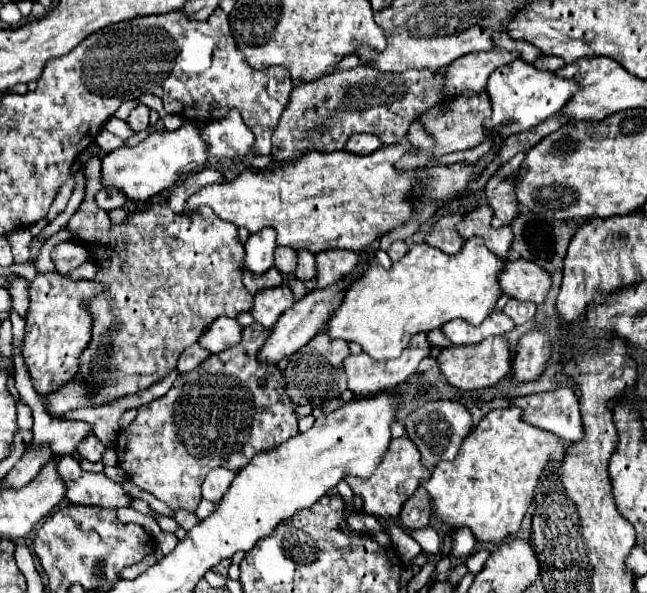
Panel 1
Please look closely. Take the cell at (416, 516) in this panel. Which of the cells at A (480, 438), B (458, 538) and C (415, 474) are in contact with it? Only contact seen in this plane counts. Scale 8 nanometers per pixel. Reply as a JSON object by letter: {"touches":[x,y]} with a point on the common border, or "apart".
{"A":{"touches":[429,497]},"B":"apart","C":{"touches":[407,499]}}

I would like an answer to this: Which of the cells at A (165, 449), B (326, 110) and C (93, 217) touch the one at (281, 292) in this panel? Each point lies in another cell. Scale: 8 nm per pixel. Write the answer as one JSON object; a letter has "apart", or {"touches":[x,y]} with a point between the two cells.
{"A":{"touches":[262,325]},"B":"apart","C":{"touches":[251,302]}}

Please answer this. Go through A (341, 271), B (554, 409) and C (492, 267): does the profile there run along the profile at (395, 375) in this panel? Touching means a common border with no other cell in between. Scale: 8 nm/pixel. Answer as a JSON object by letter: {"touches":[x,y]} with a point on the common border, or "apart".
{"A":"apart","B":"apart","C":{"touches":[401,351]}}

